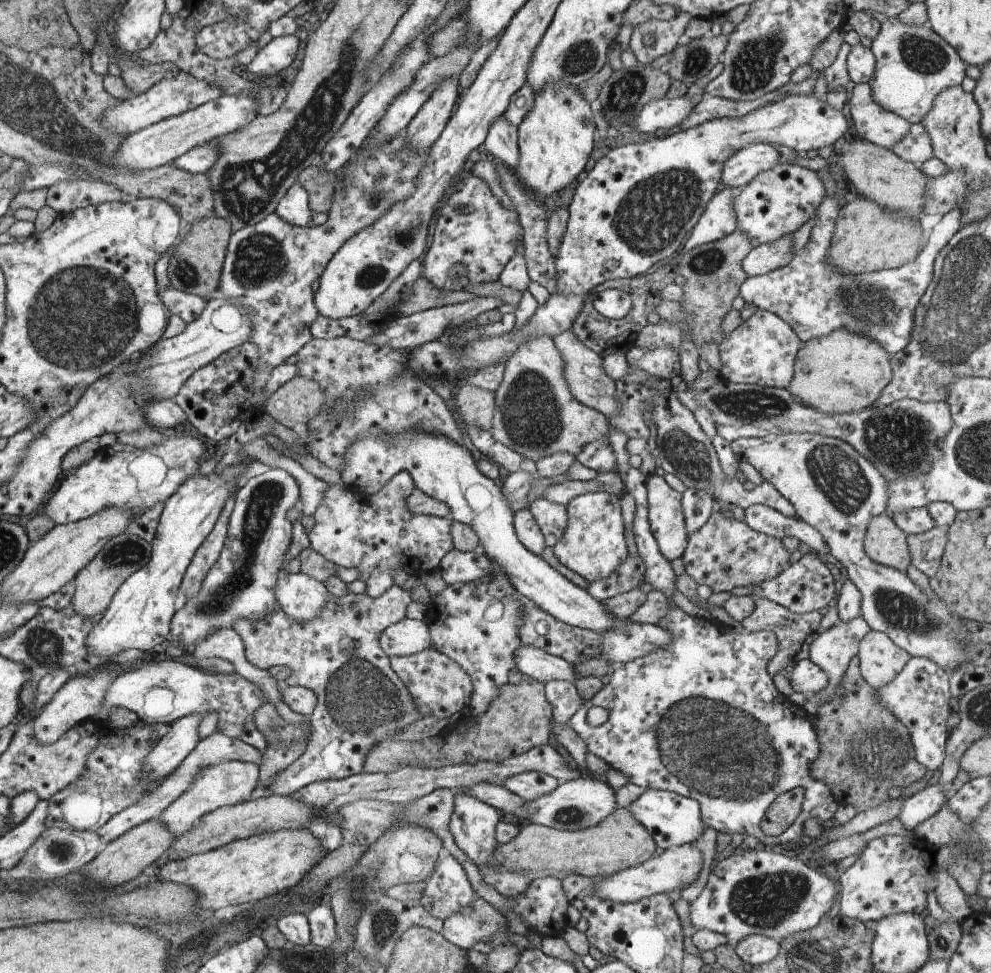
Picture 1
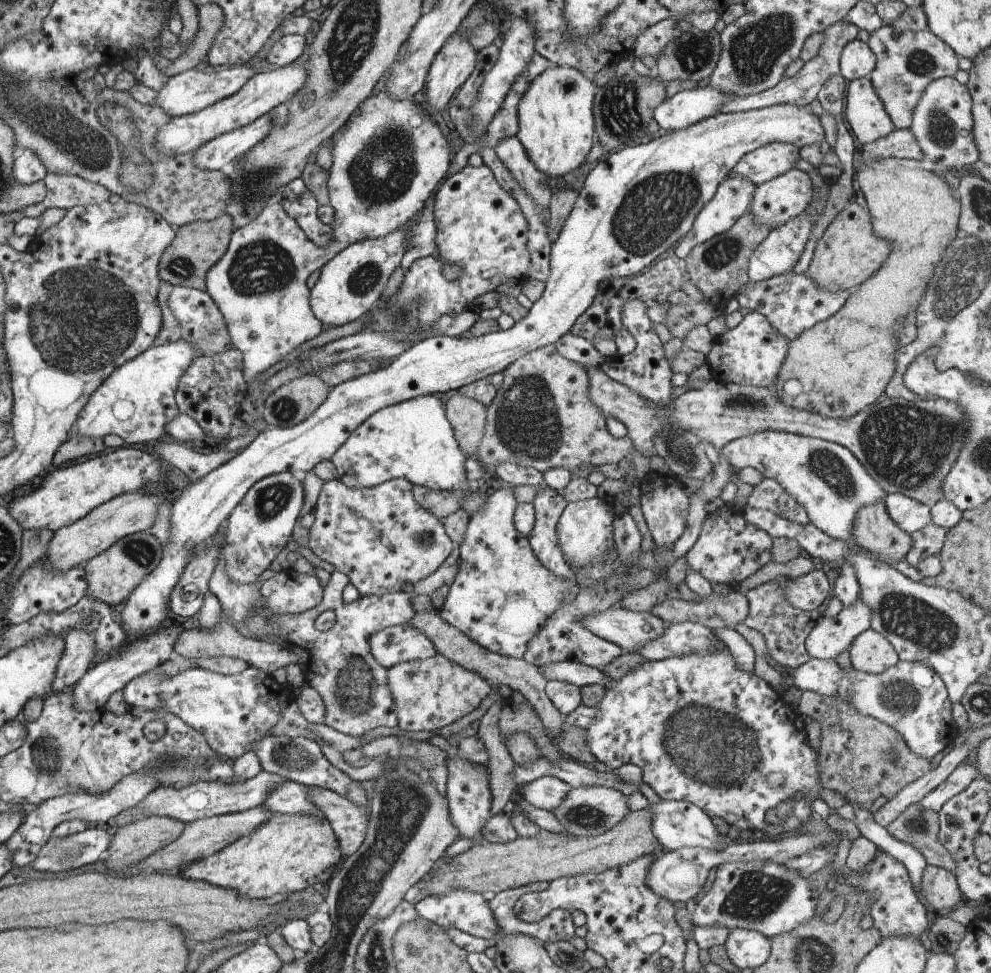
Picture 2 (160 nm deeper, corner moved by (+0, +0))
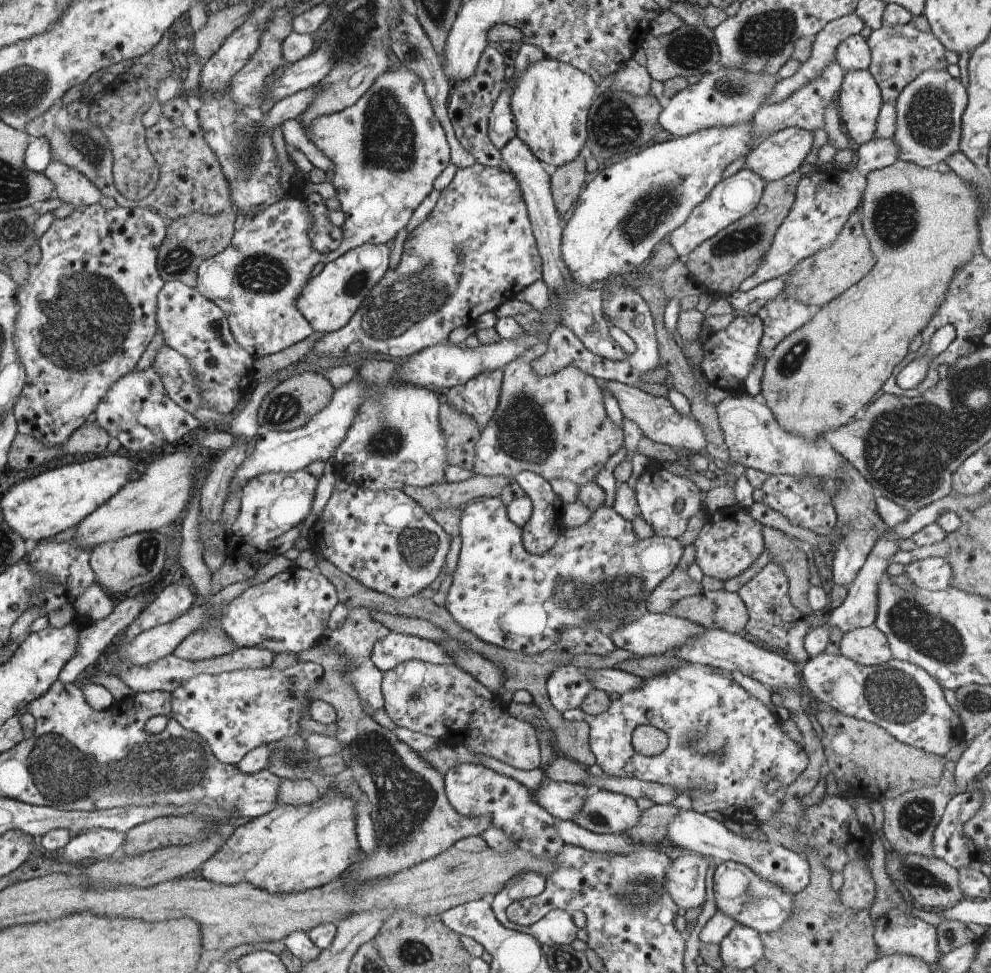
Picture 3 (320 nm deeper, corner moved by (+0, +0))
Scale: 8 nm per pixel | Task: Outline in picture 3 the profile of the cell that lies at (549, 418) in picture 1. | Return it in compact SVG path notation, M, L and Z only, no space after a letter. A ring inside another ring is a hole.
M540 340L536 344L532 345L529 349L526 349L518 358L511 360L506 366L503 366L503 381L501 384L501 393L499 403L494 413L494 416L489 420L489 423L482 429L479 436L476 448L475 448L475 463L472 472L476 475L482 475L485 477L515 477L524 471L532 471L539 474L542 478L545 478L549 483L556 479L566 479L576 483L578 486L588 484L589 482L595 482L595 478L599 472L606 466L606 461L623 446L624 433L622 428L615 425L614 422L608 418L605 411L605 400L603 392L598 386L597 379L588 373L579 371L574 367L566 367L560 369L557 373L548 376L539 377L531 367L531 362L541 357L547 349L547 343Z

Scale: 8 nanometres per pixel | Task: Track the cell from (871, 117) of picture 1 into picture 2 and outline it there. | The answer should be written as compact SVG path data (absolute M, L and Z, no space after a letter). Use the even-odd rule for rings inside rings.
M869 77L850 81L846 118L860 144L888 136L895 128Z

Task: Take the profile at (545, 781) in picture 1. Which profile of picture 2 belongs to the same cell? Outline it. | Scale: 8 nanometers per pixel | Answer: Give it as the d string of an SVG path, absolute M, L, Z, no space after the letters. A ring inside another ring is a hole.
M544 775L521 786L518 797L537 809L555 811L571 790L571 786L563 780Z

